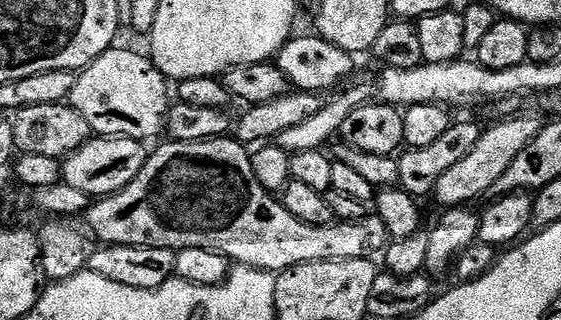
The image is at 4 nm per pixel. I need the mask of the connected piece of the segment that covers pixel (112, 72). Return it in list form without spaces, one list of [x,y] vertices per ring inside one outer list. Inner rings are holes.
[[[115,46],[77,73],[68,103],[84,114],[91,133],[150,142],[153,136],[163,135],[166,126],[172,103],[166,87],[166,77],[149,55]]]

